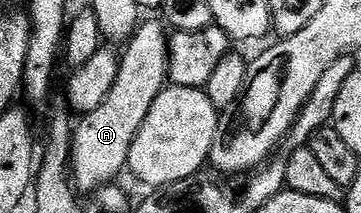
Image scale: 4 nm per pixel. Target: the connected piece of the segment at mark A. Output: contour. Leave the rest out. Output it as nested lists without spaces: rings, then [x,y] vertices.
[[[161,20],[146,21],[139,24],[138,30],[125,42],[118,58],[118,70],[116,71],[116,83],[112,91],[108,91],[108,99],[96,107],[96,111],[85,114],[77,122],[74,131],[74,142],[70,152],[70,176],[74,183],[74,188],[79,194],[93,195],[97,189],[103,189],[105,185],[115,184],[119,180],[122,169],[127,168],[132,143],[144,123],[148,119],[148,111],[152,111],[152,103],[167,88],[170,75],[170,51],[168,48],[168,29]]]

